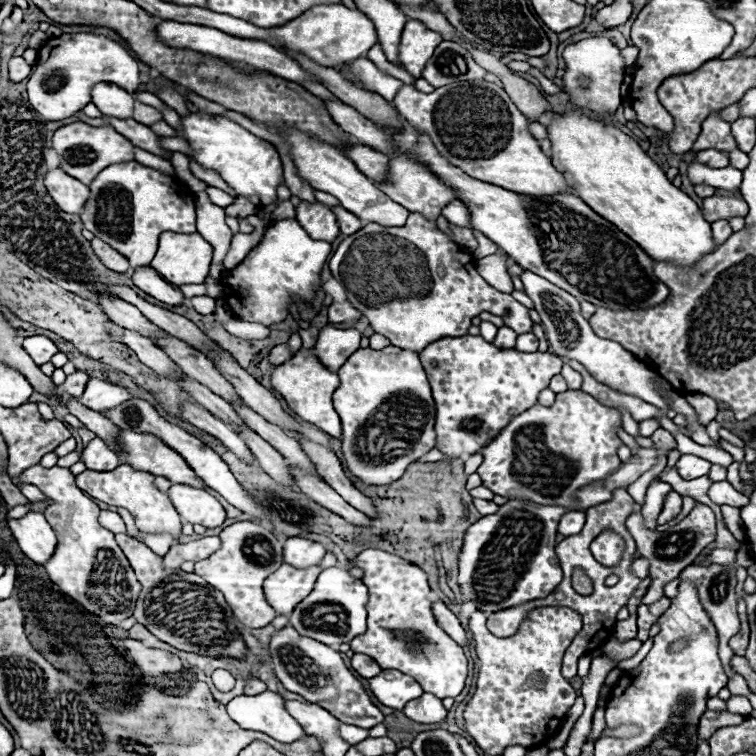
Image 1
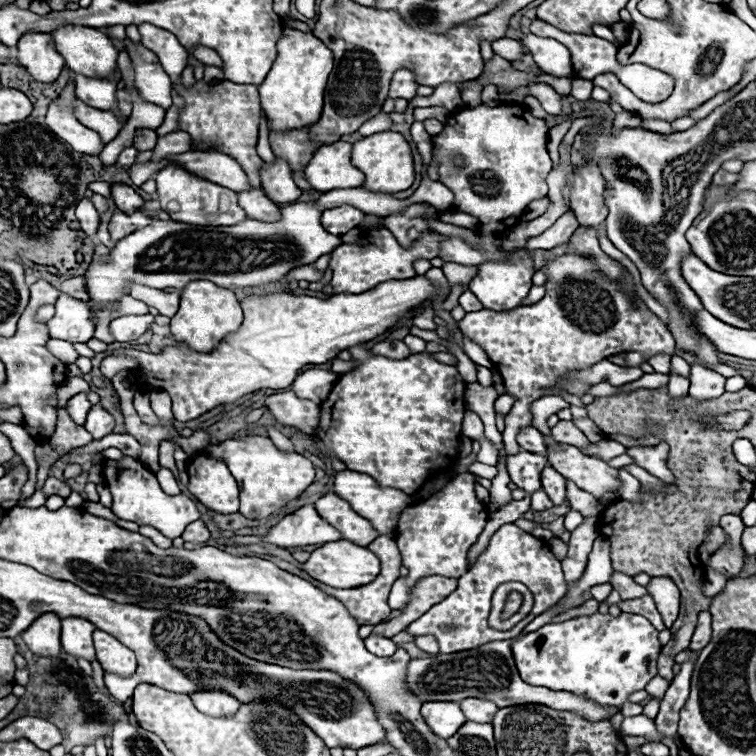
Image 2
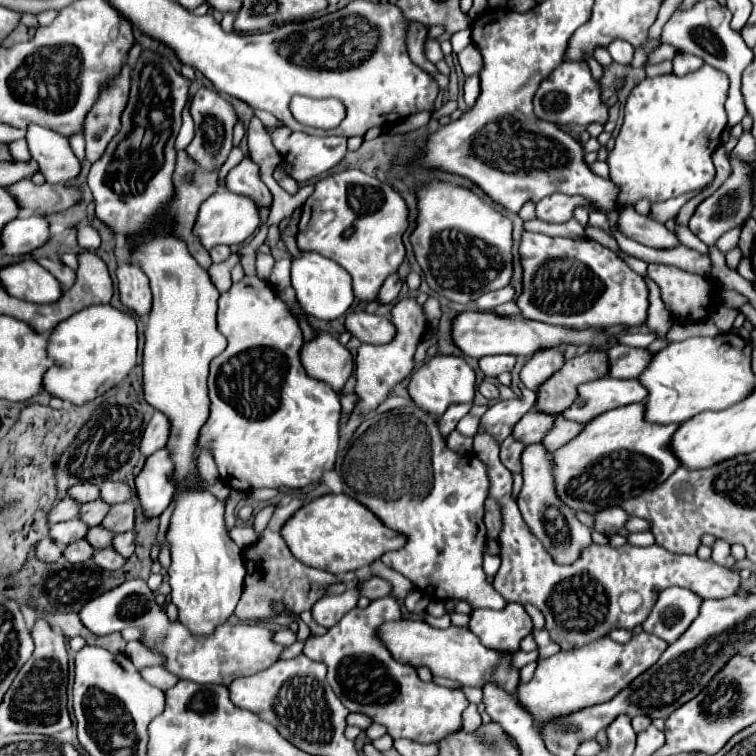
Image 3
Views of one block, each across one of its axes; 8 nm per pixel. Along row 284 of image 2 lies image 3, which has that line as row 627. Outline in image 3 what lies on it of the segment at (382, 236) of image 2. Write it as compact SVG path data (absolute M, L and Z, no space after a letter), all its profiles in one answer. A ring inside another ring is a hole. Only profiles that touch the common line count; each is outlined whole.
M394 596L374 600L364 610L350 610L326 634L310 636L304 644L304 654L328 666L328 682L350 712L370 716L376 724L386 726L392 738L408 738L420 744L440 742L462 728L462 712L468 700L462 690L422 682L412 666L400 664L390 656L380 638L376 638L376 626L398 618L402 618L402 612Z

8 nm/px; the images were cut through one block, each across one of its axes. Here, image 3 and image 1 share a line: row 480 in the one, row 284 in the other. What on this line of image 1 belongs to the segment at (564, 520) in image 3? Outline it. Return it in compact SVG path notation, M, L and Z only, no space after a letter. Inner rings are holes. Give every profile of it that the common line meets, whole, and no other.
M524 270L520 274L520 280L524 282L526 294L534 300L534 308L542 316L542 326L544 326L546 338L548 338L554 354L558 354L562 358L578 360L580 364L586 366L586 370L594 378L598 378L598 382L608 384L614 390L620 390L620 392L626 392L626 394L634 394L634 396L646 400L648 404L654 404L660 410L668 410L670 408L668 398L666 398L666 390L658 382L654 370L644 366L644 362L640 362L636 356L628 354L628 350L624 350L620 344L596 336L592 332L588 320L582 318L580 302L576 298L572 298L568 292L560 290L552 282L544 280L544 278L528 272L528 270ZM546 294L550 294L550 296L546 296Z

